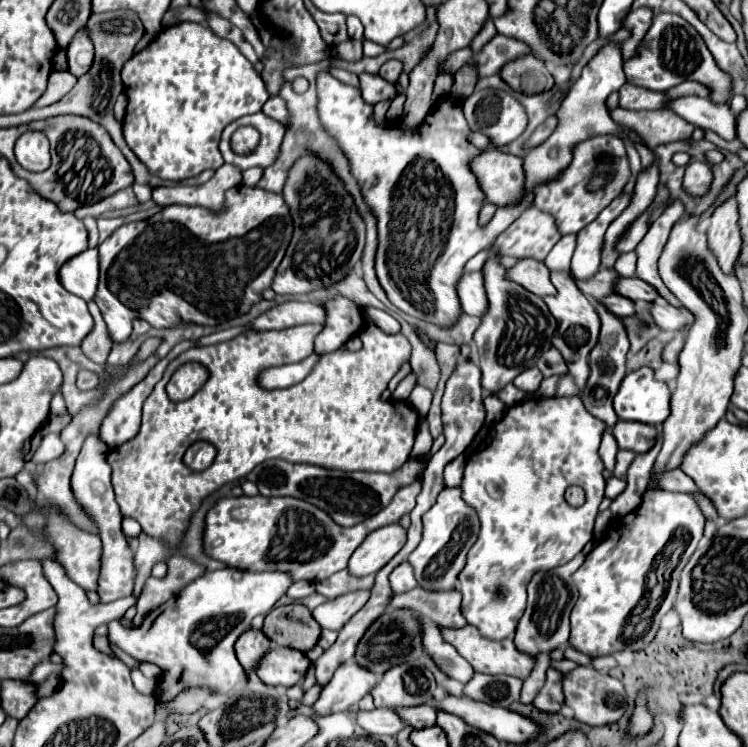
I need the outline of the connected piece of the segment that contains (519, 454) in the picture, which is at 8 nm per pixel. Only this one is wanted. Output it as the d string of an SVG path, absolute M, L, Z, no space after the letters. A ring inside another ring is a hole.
M578 396L572 398L526 398L510 406L502 420L496 422L486 440L470 454L466 464L462 490L464 500L480 516L480 536L468 552L468 562L458 576L458 588L464 594L462 614L490 640L512 638L518 620L526 606L526 586L540 570L552 570L570 562L592 540L598 506L604 498L606 480L602 476L604 464L598 456L600 438L608 426L594 418ZM568 486L582 486L586 504L572 508L564 500Z

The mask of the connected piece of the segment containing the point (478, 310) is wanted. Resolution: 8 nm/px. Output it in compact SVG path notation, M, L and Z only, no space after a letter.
M466 272L458 284L458 296L466 314L484 316L484 310L488 310L488 300L484 294L484 274Z

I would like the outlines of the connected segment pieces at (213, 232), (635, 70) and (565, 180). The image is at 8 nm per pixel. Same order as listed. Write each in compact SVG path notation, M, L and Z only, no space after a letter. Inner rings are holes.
M236 186L236 188L230 188L226 192L226 210L222 214L214 214L202 206L166 206L164 210L160 210L158 214L154 214L152 218L148 220L142 220L142 222L130 222L130 224L124 224L120 228L116 228L100 246L100 284L98 284L98 292L96 292L96 298L94 302L98 304L102 316L104 316L104 322L108 326L108 332L110 332L110 338L114 344L122 344L128 340L130 336L130 330L132 330L132 322L136 318L140 320L146 320L150 326L154 328L178 328L178 326L184 326L184 324L196 324L196 326L218 326L226 320L232 320L236 316L242 316L246 314L256 302L260 302L260 296L262 292L272 286L272 278L274 278L274 272L278 268L278 264L282 262L284 258L284 252L288 248L288 242L290 242L290 236L292 236L292 218L290 218L290 210L282 198L282 194L272 194L268 190L262 190L258 186Z
M656 14L654 24L648 30L646 38L640 44L638 56L624 62L624 72L630 84L666 92L668 88L684 82L684 80L696 80L710 88L710 100L716 104L726 104L732 94L732 78L724 70L716 66L716 60L712 58L708 46L700 38L700 34L678 14Z
M594 136L588 138L586 142L580 142L580 146L576 146L574 160L558 182L548 182L546 186L542 184L540 188L536 188L534 206L540 206L540 210L550 212L556 218L556 226L560 234L576 234L586 224L590 224L622 192L628 180L630 180L630 164L628 164L624 142L614 136ZM592 174L610 174L612 178L600 190L588 192L586 186Z

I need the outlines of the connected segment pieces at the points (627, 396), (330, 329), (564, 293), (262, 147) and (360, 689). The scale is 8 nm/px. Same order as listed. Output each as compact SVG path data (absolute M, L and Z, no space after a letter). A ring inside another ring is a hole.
M638 368L624 376L614 410L620 420L662 424L670 412L670 390L666 382L654 378L650 368Z
M334 296L324 304L326 324L324 330L316 336L314 352L326 354L342 348L352 336L360 334L366 327L362 310L354 304L354 300L346 296Z
M551 271L550 279L552 284L556 286L556 296L546 296L544 302L550 308L552 316L558 322L558 330L552 338L552 344L562 352L570 374L574 376L578 388L582 390L586 386L588 380L588 354L590 350L596 346L598 342L598 332L600 332L600 318L598 312L594 310L594 304L578 290L574 278L566 272Z
M256 112L252 116L244 116L244 118L232 122L230 126L226 126L226 130L222 132L222 140L220 140L220 152L224 156L224 162L234 164L240 170L248 170L252 166L270 166L280 152L284 135L285 127L280 122L268 118L262 112ZM240 126L252 126L260 132L258 146L246 156L240 156L230 148L230 138L234 134L234 130Z
M344 662L324 686L314 710L318 716L344 712L352 704L358 704L378 682L378 676L356 662Z

